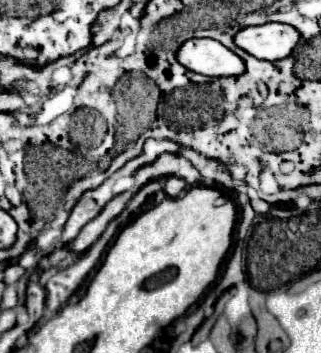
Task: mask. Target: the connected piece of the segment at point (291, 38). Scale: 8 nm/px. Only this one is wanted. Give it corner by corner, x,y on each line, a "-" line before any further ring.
270,22
262,26
250,26
234,36
234,42
260,60
284,60
292,54
300,40
300,32
282,22

